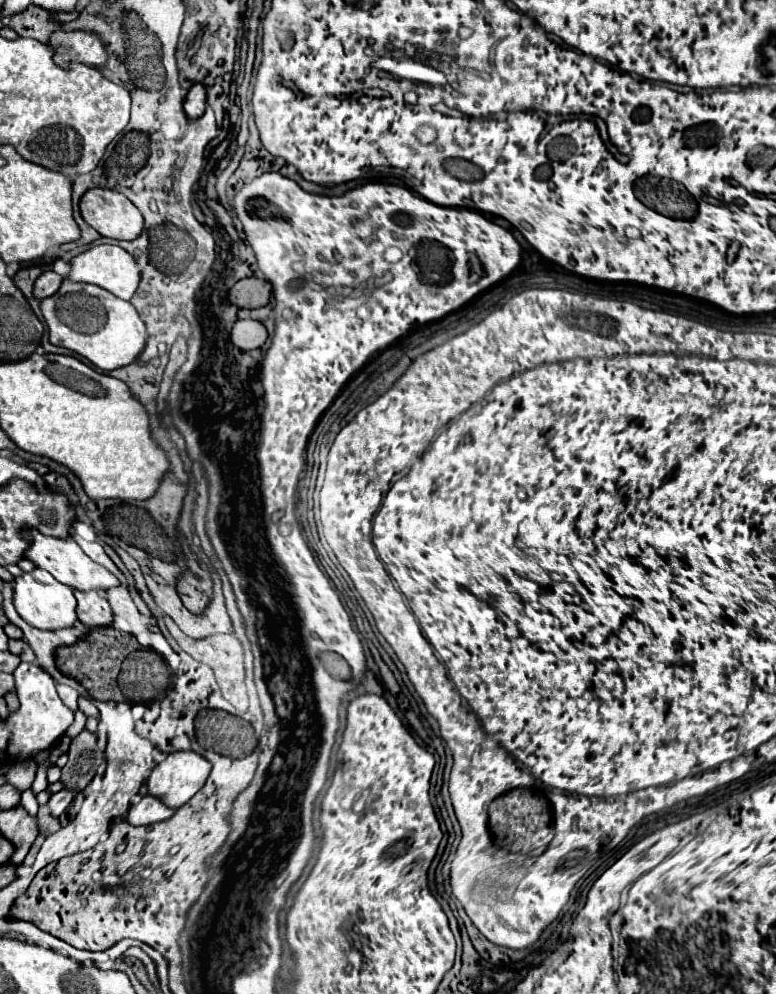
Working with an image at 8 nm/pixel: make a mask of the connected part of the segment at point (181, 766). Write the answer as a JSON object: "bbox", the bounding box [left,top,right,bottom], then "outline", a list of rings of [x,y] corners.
{"bbox":[146,752,210,810],"outline":[[[172,752],[152,770],[146,782],[148,794],[176,810],[204,786],[210,768],[210,762],[196,752]]]}

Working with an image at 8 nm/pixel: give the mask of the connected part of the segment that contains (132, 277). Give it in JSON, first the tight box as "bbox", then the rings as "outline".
{"bbox":[66,244,138,300],"outline":[[[100,244],[100,246],[92,246],[90,250],[72,258],[70,272],[66,278],[72,282],[96,284],[96,286],[112,292],[114,296],[118,296],[122,300],[130,300],[138,288],[138,264],[136,264],[136,258],[130,256],[126,250],[122,250],[120,246]]]}

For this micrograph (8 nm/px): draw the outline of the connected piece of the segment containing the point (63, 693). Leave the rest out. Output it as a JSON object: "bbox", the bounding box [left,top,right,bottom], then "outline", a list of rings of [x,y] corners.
{"bbox":[58,684,78,712],"outline":[[[58,684],[58,696],[62,698],[62,702],[64,702],[64,704],[68,704],[68,708],[70,708],[72,712],[76,712],[76,710],[78,710],[78,706],[76,706],[78,692],[76,692],[74,688],[64,686],[64,684]]]}

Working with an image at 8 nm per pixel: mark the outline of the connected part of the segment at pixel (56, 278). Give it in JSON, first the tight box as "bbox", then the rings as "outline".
{"bbox":[34,270,62,300],"outline":[[[46,270],[38,276],[38,280],[34,284],[34,296],[38,300],[44,300],[44,298],[52,296],[60,288],[60,284],[62,284],[62,276],[56,274],[54,270]]]}

